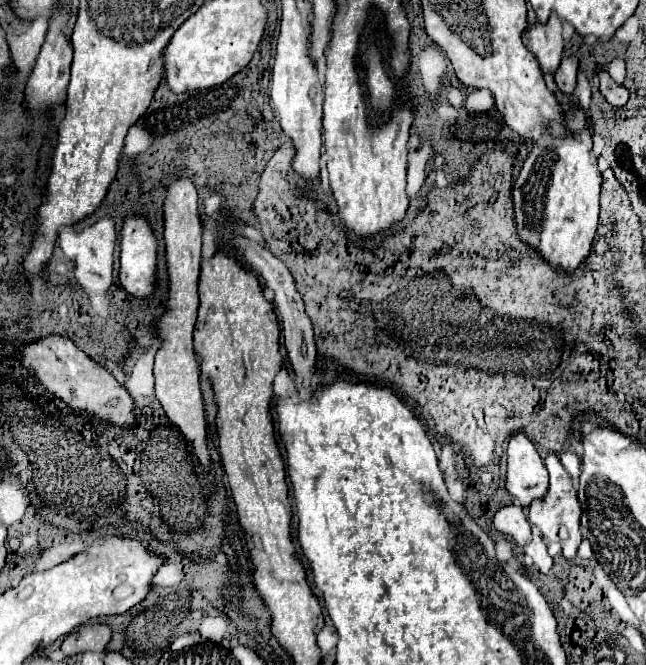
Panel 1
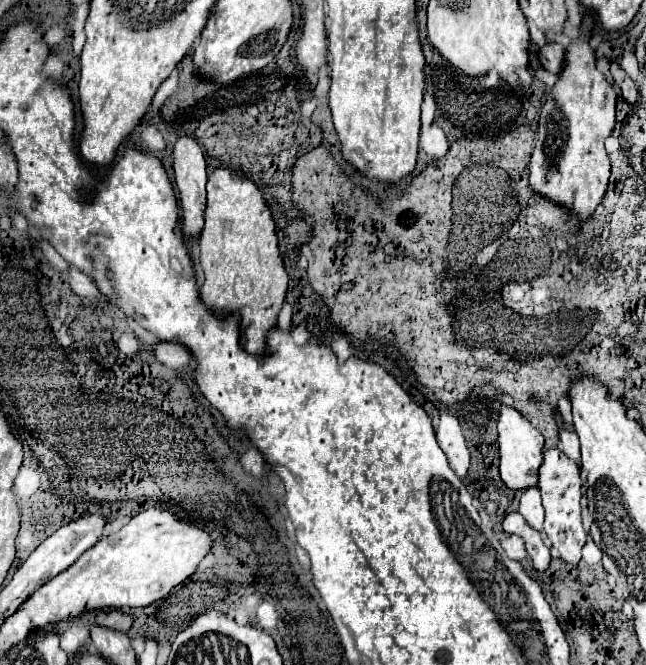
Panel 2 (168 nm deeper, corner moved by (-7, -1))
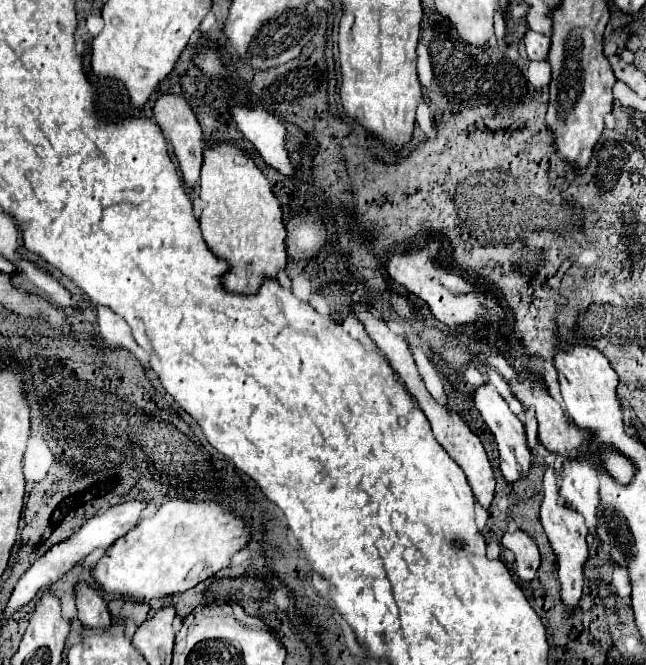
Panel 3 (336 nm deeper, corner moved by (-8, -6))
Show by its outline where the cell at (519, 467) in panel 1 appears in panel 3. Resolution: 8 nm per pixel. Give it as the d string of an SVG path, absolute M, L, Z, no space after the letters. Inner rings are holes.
M483 384L479 386L475 392L473 392L473 398L475 398L475 406L477 410L481 412L485 424L491 428L495 440L497 440L497 448L499 448L499 468L503 472L503 478L509 482L509 484L515 484L517 480L525 478L527 472L531 470L531 460L533 460L533 452L527 444L527 434L525 434L525 428L521 424L521 420L509 410L507 402L499 396L497 388L493 384Z

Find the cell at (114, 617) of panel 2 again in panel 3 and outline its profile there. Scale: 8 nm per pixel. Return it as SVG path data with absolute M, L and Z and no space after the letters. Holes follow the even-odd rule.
M113 600L109 602L109 612L127 622L127 620L133 620L137 626L147 620L149 616L149 604L141 604L141 602L123 602L123 600Z

